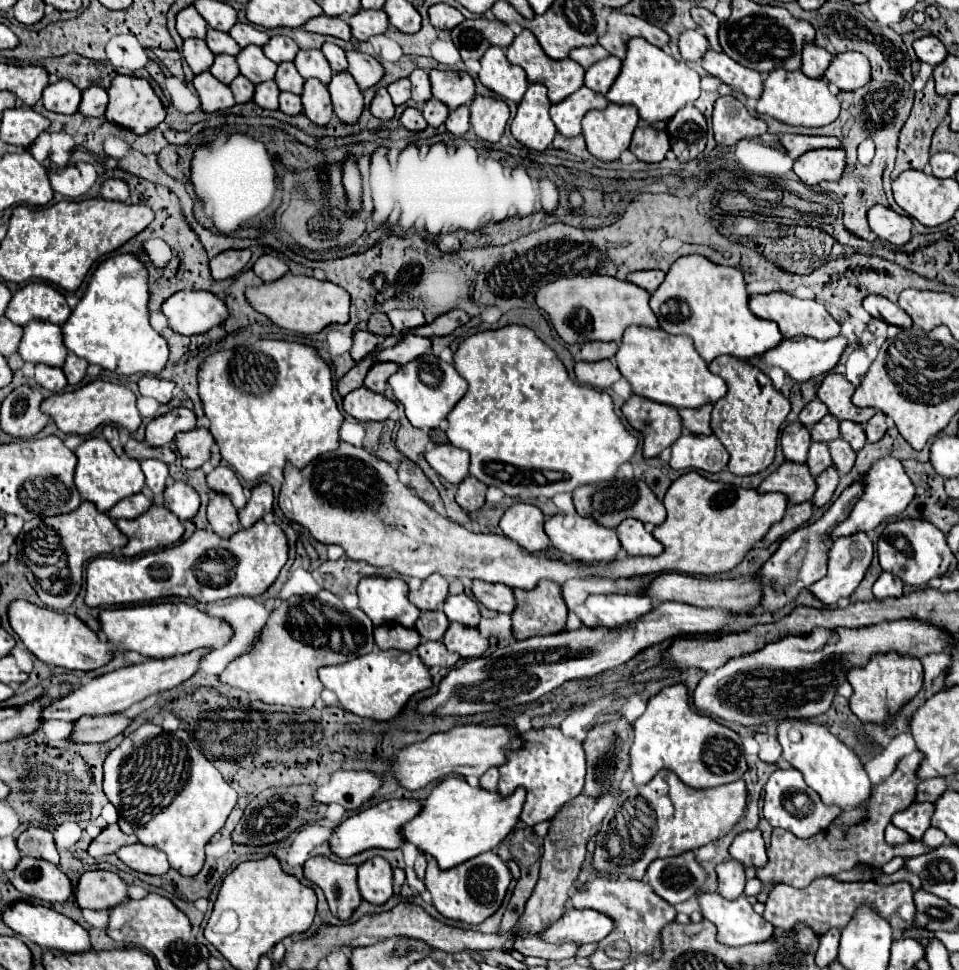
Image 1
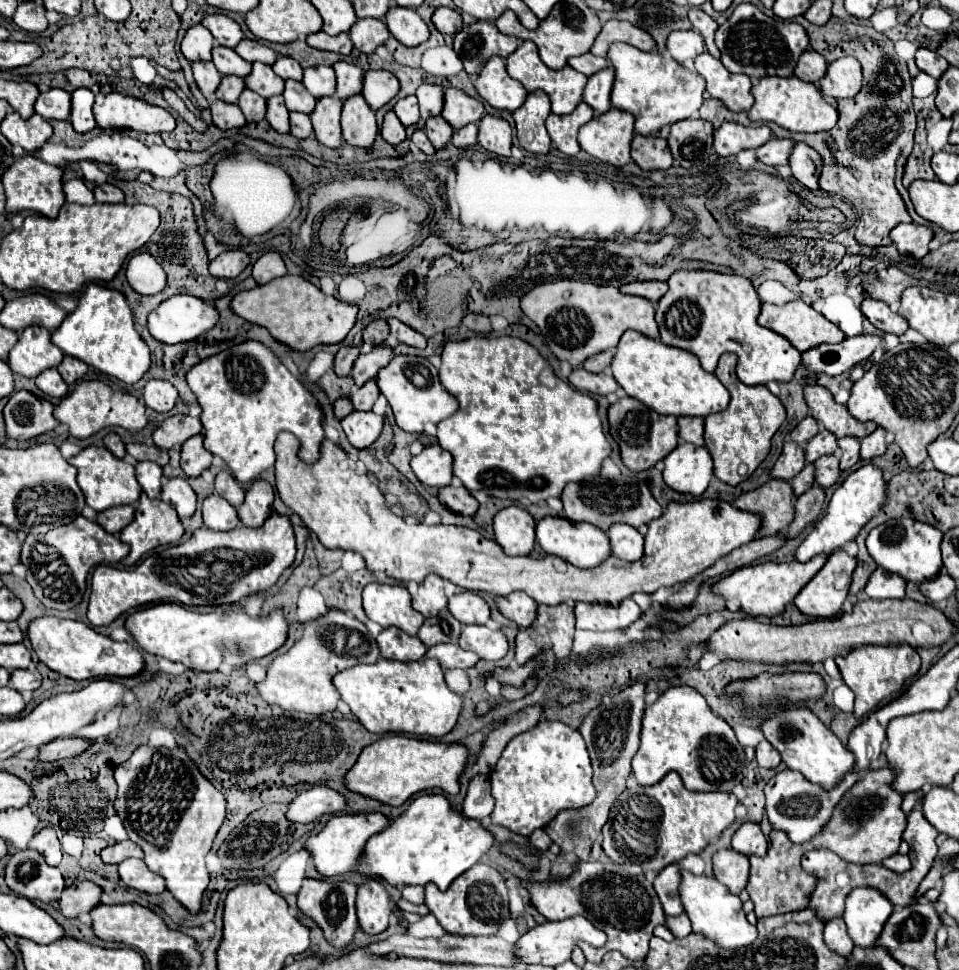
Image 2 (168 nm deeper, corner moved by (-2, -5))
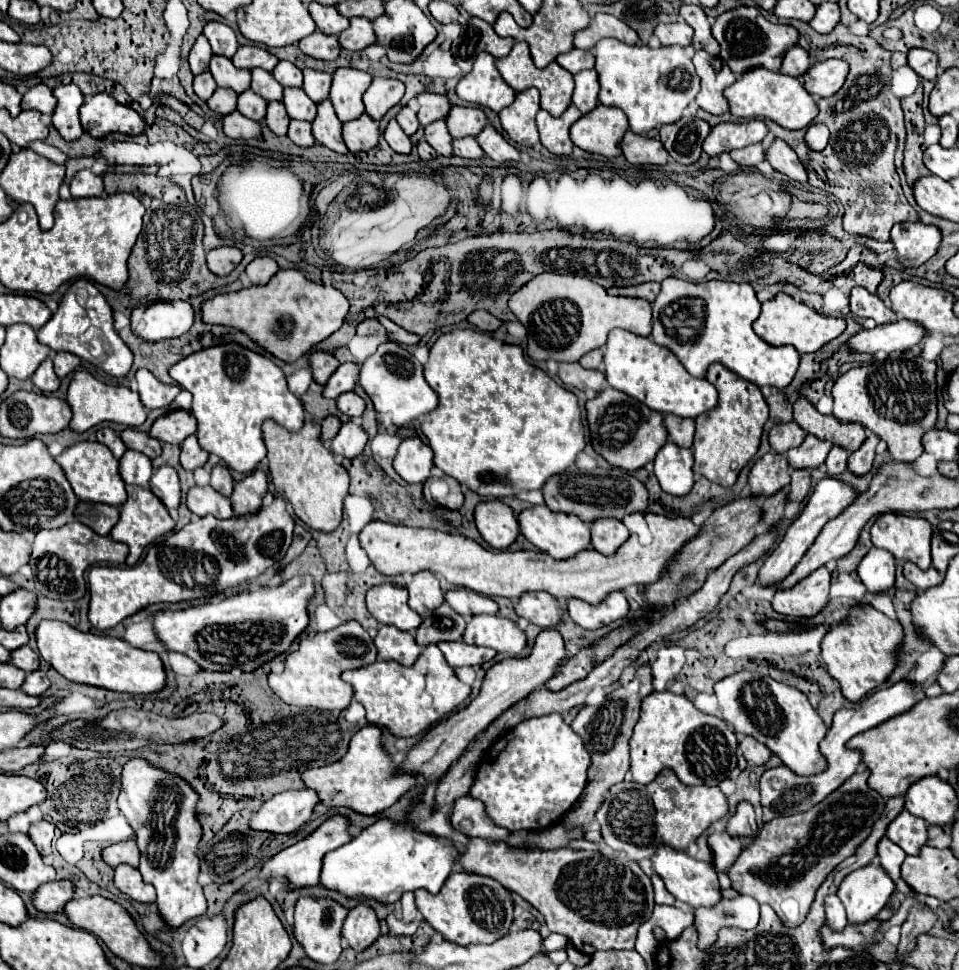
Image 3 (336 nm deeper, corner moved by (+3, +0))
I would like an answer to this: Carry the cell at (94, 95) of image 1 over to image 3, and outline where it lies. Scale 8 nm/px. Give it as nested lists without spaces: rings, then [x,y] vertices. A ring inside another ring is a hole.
[[[75,84],[59,86],[53,90],[57,96],[57,108],[53,112],[53,124],[65,140],[77,140],[83,134],[79,108],[83,106],[83,94]]]

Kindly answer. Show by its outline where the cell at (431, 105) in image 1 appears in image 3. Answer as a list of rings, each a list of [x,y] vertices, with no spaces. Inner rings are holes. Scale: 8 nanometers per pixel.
[[[435,120],[433,124],[427,124],[425,126],[425,140],[443,156],[451,156],[453,150],[451,150],[451,140],[453,136],[449,134],[447,130],[447,124],[445,120]]]

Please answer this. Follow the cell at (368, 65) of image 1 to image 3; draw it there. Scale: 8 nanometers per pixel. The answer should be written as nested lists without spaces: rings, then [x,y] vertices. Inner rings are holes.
[[[373,78],[371,86],[367,88],[363,102],[365,102],[365,112],[379,120],[391,106],[399,104],[401,96],[405,92],[403,82],[395,78]]]

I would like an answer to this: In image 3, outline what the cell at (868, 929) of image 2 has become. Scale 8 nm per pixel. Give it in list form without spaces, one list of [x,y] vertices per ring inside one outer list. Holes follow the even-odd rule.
[[[871,862],[847,874],[837,890],[837,896],[847,910],[849,924],[865,924],[887,904],[893,890],[895,884],[889,874],[877,862]]]

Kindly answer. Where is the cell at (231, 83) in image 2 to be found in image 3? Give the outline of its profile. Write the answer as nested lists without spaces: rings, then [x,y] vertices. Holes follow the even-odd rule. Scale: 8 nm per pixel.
[[[217,88],[213,92],[213,96],[207,100],[207,104],[209,104],[209,108],[213,112],[217,112],[217,114],[223,116],[223,114],[229,114],[229,112],[235,110],[235,106],[237,106],[237,94],[233,90],[229,90],[229,88]]]

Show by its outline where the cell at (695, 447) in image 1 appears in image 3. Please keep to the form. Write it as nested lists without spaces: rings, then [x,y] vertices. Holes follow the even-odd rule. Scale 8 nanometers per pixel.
[[[667,442],[655,456],[655,476],[661,488],[673,496],[685,496],[693,484],[693,452]]]

